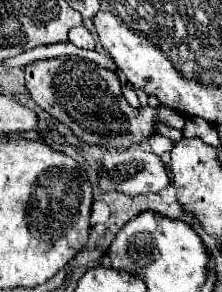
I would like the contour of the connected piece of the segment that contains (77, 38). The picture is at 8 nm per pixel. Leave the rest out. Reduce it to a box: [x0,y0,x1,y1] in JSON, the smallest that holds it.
[69,25,95,49]

